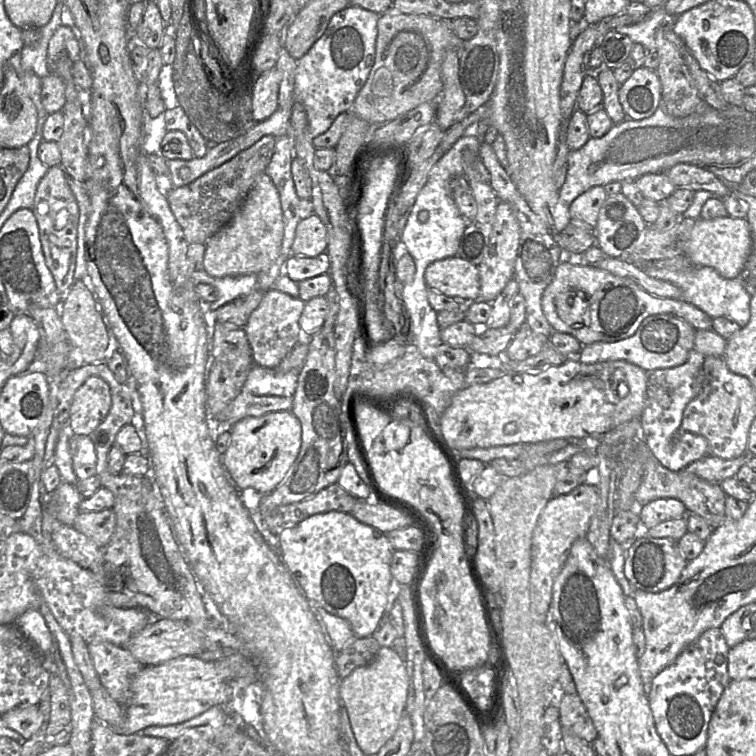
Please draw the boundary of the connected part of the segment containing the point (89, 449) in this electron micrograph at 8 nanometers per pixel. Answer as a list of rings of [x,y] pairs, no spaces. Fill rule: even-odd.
[[[72,434],[69,440],[77,482],[96,475],[96,451],[90,436]]]

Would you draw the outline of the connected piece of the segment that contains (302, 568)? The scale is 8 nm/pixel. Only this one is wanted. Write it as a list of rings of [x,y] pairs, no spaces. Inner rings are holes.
[[[328,511],[311,515],[278,533],[279,553],[287,570],[308,600],[320,604],[329,613],[345,619],[357,637],[372,636],[383,616],[388,615],[394,596],[390,564],[394,548],[383,533],[363,524],[350,513]]]

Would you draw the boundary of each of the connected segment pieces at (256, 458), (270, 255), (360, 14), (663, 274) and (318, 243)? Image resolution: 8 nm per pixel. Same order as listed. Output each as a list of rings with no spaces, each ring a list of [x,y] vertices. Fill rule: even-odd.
[[[291,411],[246,417],[230,427],[231,440],[222,462],[238,490],[253,488],[262,495],[271,492],[285,478],[301,445],[301,424]]]
[[[261,173],[255,179],[239,210],[205,243],[204,269],[208,275],[217,278],[258,274],[278,257],[283,232],[283,214],[278,190],[272,179],[266,173]]]
[[[349,5],[330,19],[322,36],[297,60],[294,95],[304,106],[312,139],[326,132],[338,115],[351,112],[375,60],[379,14]]]
[[[699,266],[690,270],[672,271],[663,267],[639,267],[650,277],[668,281],[678,286],[682,292],[682,300],[690,303],[712,319],[726,317],[736,322],[741,328],[750,321],[750,301],[752,296],[745,290],[739,278],[727,279],[711,267]]]
[[[311,214],[299,221],[291,246],[292,255],[313,258],[326,252],[327,245],[326,227],[317,215]]]

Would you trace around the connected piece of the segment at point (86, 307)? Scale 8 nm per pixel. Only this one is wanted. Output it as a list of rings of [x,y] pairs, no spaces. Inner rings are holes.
[[[82,280],[74,281],[70,287],[61,320],[69,341],[79,349],[85,364],[106,360],[106,326],[96,309],[94,293]]]

